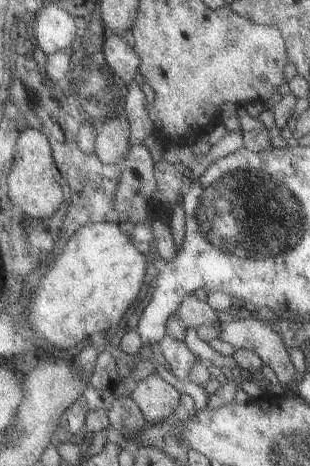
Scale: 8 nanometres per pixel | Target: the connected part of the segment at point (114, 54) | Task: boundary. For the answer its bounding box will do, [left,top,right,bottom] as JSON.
[102,33,139,84]

